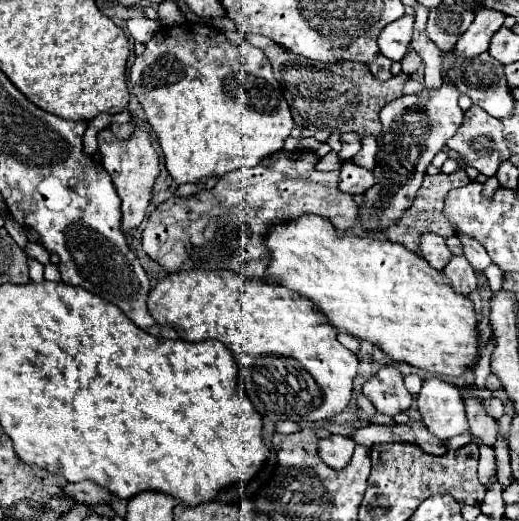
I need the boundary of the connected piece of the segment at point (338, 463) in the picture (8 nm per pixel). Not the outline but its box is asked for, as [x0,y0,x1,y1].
[319,435,355,469]

